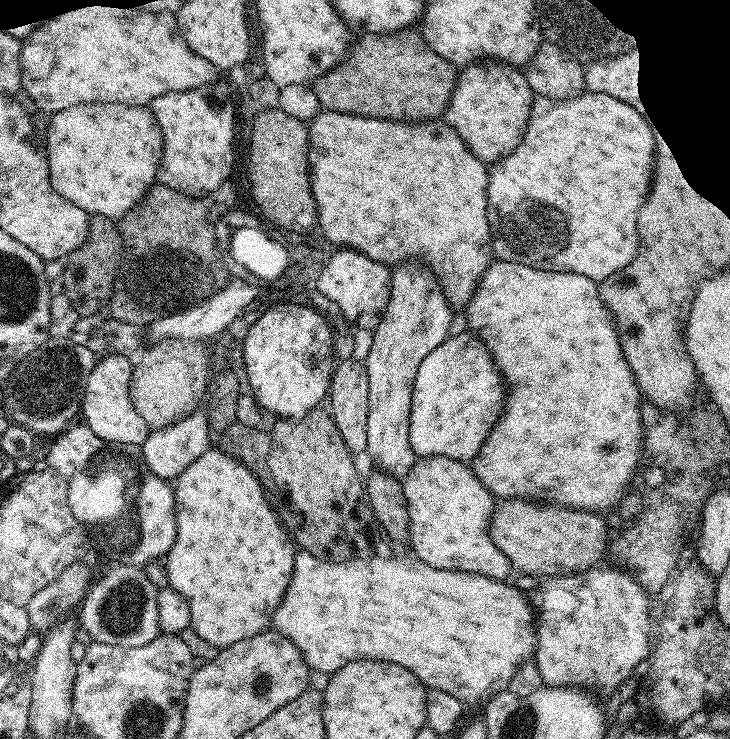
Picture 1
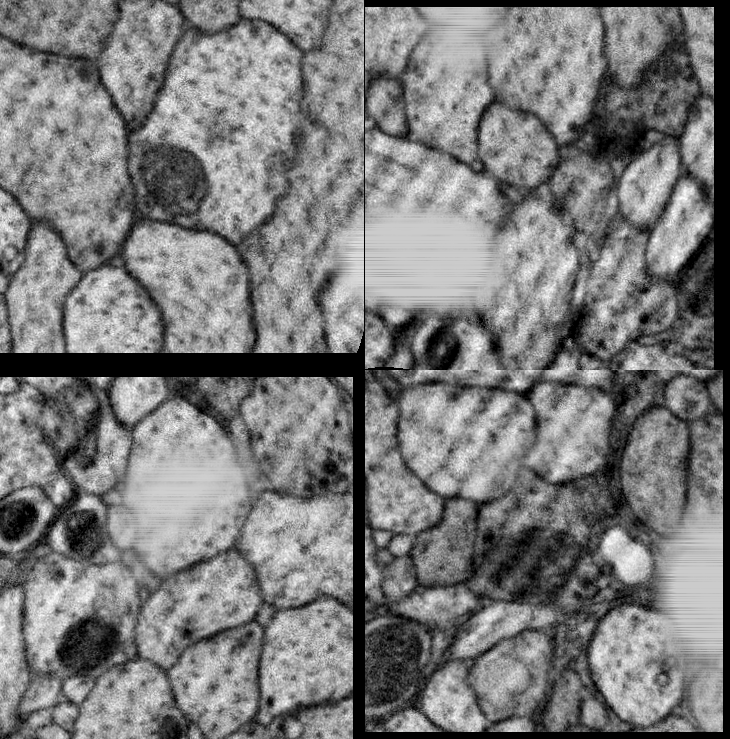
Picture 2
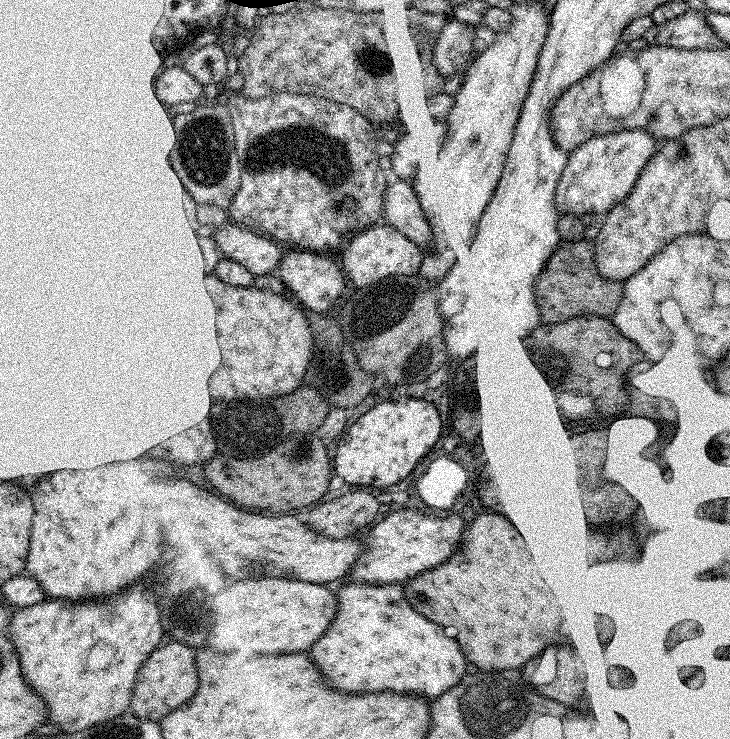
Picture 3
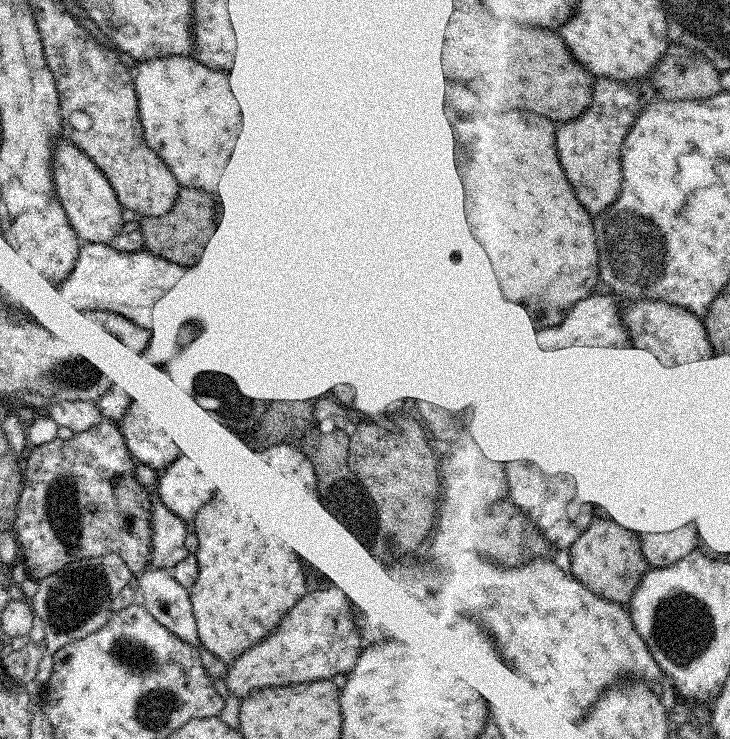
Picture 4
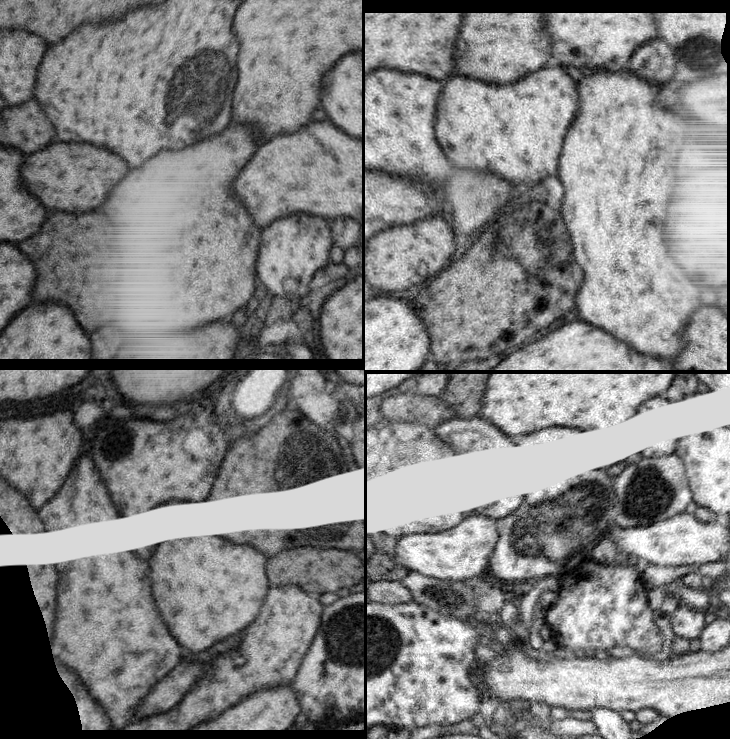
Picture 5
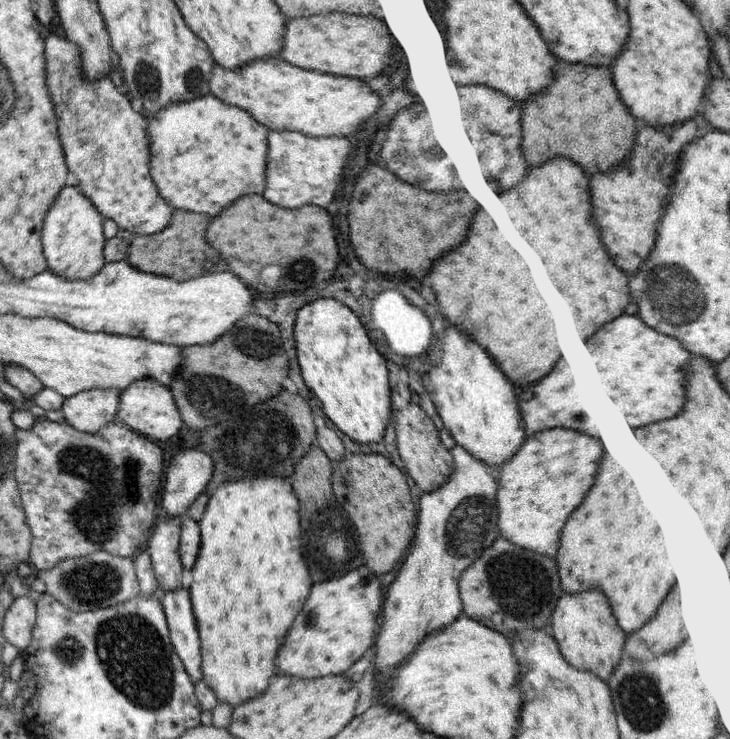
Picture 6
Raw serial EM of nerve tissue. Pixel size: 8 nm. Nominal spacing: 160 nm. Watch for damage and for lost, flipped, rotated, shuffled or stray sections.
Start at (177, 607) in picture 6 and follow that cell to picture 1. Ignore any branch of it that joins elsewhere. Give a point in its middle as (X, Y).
(121, 608)

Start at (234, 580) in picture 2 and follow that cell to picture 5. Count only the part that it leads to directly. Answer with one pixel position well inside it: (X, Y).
(721, 364)

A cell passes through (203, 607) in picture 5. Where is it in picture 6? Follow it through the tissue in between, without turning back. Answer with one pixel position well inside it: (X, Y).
(206, 155)

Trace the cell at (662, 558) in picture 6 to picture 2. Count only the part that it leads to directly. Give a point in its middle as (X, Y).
(546, 58)

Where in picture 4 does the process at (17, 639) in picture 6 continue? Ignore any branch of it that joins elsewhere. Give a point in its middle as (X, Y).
(16, 620)

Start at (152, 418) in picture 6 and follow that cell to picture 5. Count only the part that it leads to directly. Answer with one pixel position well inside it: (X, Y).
(457, 554)

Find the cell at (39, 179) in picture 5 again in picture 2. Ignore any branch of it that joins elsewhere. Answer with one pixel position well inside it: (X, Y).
(133, 67)

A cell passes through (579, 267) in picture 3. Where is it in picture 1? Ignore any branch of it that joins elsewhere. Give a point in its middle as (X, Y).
(88, 274)

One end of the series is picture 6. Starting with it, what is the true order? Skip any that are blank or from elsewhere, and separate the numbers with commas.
6, 3, 4, 2, 1, 5

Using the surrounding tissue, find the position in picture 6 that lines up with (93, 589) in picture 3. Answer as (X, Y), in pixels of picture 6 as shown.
(491, 681)

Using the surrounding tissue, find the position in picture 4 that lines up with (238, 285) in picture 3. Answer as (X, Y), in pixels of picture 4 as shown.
(200, 565)

